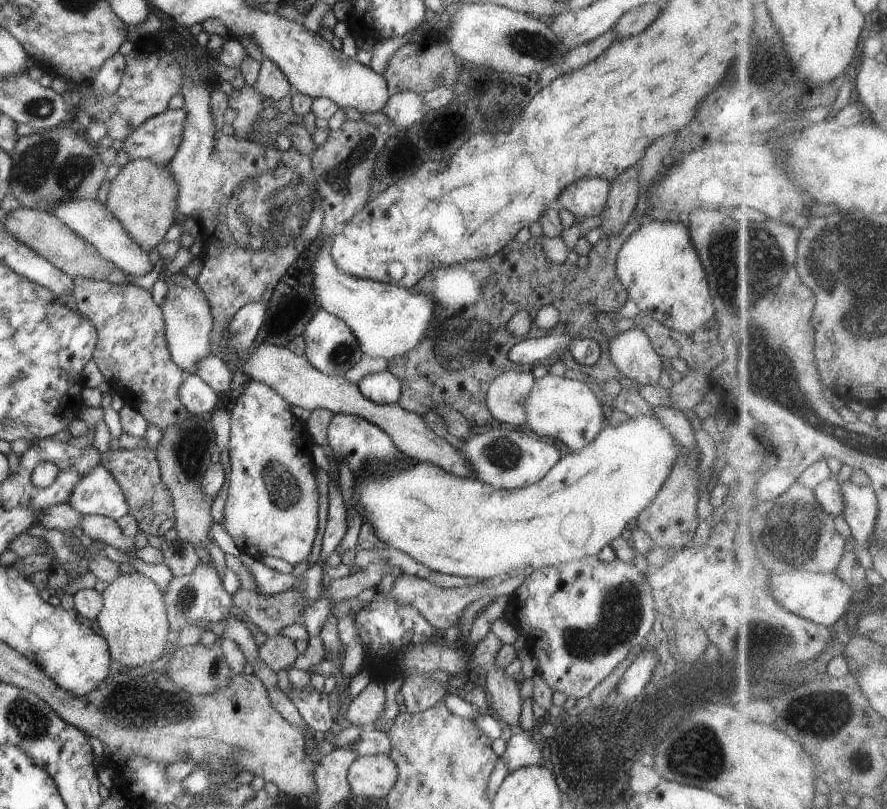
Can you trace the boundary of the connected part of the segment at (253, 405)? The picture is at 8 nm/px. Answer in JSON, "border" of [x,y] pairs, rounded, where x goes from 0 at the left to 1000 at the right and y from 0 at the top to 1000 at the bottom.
{"border":[[[282,471],[268,489],[266,501],[258,509],[260,536],[257,559],[262,578],[251,649],[271,684],[293,692],[300,687],[311,689],[333,700],[349,689],[359,660],[361,623],[355,591],[357,576],[352,556],[354,546],[340,519],[328,509],[328,503],[313,485],[290,471]]]}

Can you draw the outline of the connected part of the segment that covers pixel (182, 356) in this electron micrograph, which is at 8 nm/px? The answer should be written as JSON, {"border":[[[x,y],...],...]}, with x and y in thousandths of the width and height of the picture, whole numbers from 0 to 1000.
{"border":[[[207,334],[187,345],[187,350],[191,355],[189,365],[187,366],[187,373],[185,378],[180,378],[184,384],[186,394],[186,413],[189,423],[191,435],[194,446],[207,460],[214,464],[221,464],[224,449],[231,445],[231,441],[239,439],[238,433],[238,414],[239,408],[242,405],[241,393],[238,388],[237,378],[227,361],[223,352],[219,346],[214,346],[209,339]]]}

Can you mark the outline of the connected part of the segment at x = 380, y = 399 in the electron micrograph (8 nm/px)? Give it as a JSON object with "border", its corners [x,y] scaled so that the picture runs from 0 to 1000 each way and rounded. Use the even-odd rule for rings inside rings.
{"border":[[[439,459],[414,464],[402,477],[410,491],[428,501],[444,501],[453,486],[451,470]]]}

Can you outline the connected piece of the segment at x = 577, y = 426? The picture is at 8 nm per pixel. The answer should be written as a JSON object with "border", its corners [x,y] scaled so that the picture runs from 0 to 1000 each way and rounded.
{"border":[[[620,460],[611,467],[604,467],[598,489],[593,492],[593,529],[607,539],[620,539],[631,544],[649,559],[665,549],[684,525],[685,514],[679,504],[680,491],[672,488],[663,475]]]}

